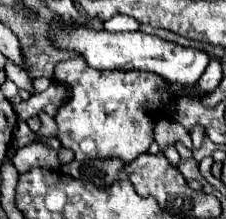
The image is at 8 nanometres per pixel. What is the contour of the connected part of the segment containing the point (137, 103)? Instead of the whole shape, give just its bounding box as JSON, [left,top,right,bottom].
[54,57,170,163]

